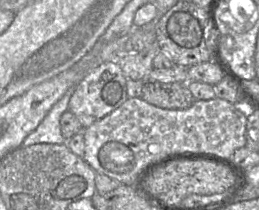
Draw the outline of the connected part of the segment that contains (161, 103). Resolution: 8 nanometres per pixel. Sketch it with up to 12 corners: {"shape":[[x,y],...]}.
{"shape":[[145,81],[142,98],[164,109],[195,101],[187,82]]}

